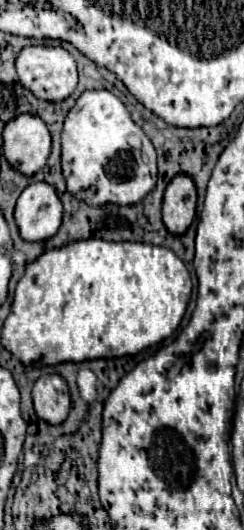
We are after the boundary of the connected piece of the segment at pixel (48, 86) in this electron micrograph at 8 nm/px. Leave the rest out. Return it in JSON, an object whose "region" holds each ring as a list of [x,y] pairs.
{"region":[[[26,46],[18,54],[16,70],[18,70],[18,82],[26,90],[30,90],[36,98],[42,98],[48,102],[60,102],[60,100],[68,98],[78,84],[76,60],[62,46]]]}

